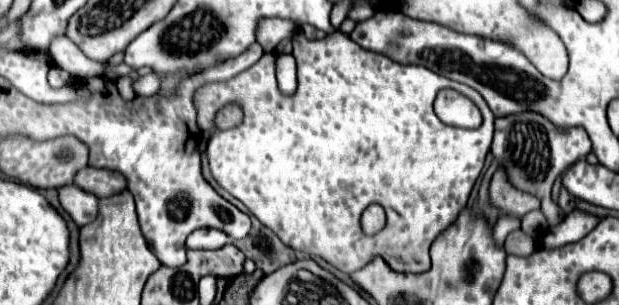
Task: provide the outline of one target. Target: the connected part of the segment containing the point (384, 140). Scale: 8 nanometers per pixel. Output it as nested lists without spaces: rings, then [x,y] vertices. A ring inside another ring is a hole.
[[[335,32],[325,36],[323,40],[307,40],[303,34],[295,34],[293,36],[293,56],[297,60],[297,90],[291,96],[285,96],[283,92],[279,92],[277,86],[276,70],[275,70],[275,52],[265,52],[263,58],[253,64],[249,70],[245,70],[243,74],[221,82],[221,84],[207,84],[205,88],[197,90],[195,96],[195,108],[197,108],[197,124],[199,128],[207,134],[213,130],[213,118],[217,114],[219,108],[223,108],[229,102],[237,102],[243,112],[245,118],[239,126],[225,130],[225,132],[213,132],[209,144],[207,144],[207,158],[211,164],[211,172],[215,176],[215,180],[229,192],[233,194],[237,200],[241,200],[251,214],[255,214],[255,218],[265,224],[267,228],[271,228],[281,240],[285,240],[285,244],[289,244],[289,248],[305,252],[309,256],[319,256],[323,260],[327,260],[331,266],[335,266],[337,270],[351,274],[355,270],[361,270],[365,264],[369,264],[375,256],[381,256],[395,272],[425,272],[431,262],[429,262],[429,246],[431,242],[457,218],[457,214],[463,210],[463,206],[467,204],[467,198],[473,190],[475,180],[479,178],[483,164],[485,164],[485,156],[491,148],[491,140],[493,140],[493,112],[489,110],[489,106],[483,102],[483,124],[475,130],[465,130],[465,128],[455,128],[455,126],[447,126],[443,124],[435,112],[433,112],[433,102],[439,90],[443,88],[453,88],[455,90],[455,82],[427,70],[427,68],[419,68],[419,66],[403,66],[397,64],[377,52],[369,52],[359,48],[349,36]],[[369,204],[379,204],[383,206],[385,214],[387,214],[387,222],[385,228],[379,230],[373,236],[367,236],[361,230],[361,214]]]

